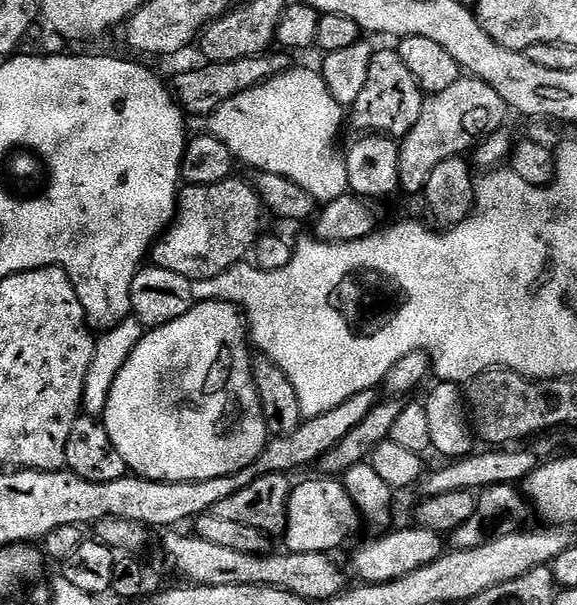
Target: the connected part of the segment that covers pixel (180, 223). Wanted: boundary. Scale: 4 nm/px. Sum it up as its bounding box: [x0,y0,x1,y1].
[150,178,262,282]

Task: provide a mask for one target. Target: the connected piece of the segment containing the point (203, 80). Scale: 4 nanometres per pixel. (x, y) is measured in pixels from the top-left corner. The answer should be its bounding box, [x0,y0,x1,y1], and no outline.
[170,50,294,118]

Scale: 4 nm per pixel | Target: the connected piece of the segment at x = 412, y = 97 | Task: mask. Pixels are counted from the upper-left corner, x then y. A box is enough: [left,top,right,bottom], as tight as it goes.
[350,48,426,138]

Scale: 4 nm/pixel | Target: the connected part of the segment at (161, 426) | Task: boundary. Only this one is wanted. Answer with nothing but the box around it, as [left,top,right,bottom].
[102,300,270,482]

